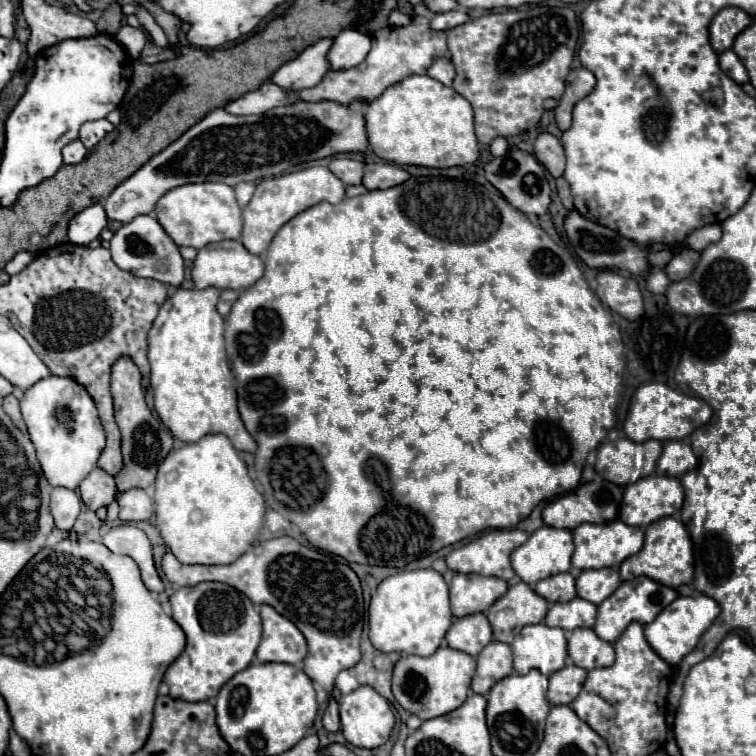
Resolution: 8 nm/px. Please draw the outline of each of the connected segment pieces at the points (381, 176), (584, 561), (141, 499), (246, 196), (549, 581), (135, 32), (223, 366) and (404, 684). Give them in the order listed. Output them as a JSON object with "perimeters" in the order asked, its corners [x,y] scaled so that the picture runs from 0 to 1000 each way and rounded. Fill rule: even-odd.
{"perimeters":[[[[484,217],[481,220],[481,246],[487,251],[519,249],[537,241],[542,230],[524,217]]],[[[823,688],[802,690],[802,693],[770,693],[762,701],[757,701],[759,709],[759,733],[757,733],[757,749],[765,754],[780,754],[780,751],[802,751],[802,749],[817,749],[828,738],[839,735],[852,717],[852,701],[841,696],[828,696]]],[[[188,646],[161,651],[156,656],[156,667],[159,667],[159,688],[164,690],[196,688],[204,680],[204,664],[198,653]]],[[[320,241],[320,243],[315,243],[315,246],[310,249],[312,265],[315,265],[315,270],[317,270],[320,275],[331,267],[331,262],[333,262],[333,257],[336,257],[336,249],[339,249],[336,241]]],[[[751,757],[714,767],[706,775],[706,783],[712,788],[722,791],[728,799],[733,799],[733,796],[751,796],[751,794],[759,794],[762,791],[759,765]]],[[[164,32],[153,42],[151,50],[156,50],[156,56],[161,56],[161,61],[167,61],[167,69],[172,71],[172,77],[183,77],[188,69],[188,61],[196,53],[196,45],[190,42],[190,37],[175,37],[175,34]]],[[[235,381],[225,394],[222,415],[209,415],[196,442],[198,513],[204,519],[204,540],[230,579],[241,585],[262,585],[272,574],[296,574],[315,598],[339,598],[336,579],[325,571],[312,540],[312,505],[302,487],[296,463],[296,423],[286,410],[291,386],[286,381],[243,384]]],[[[582,854],[571,868],[532,868],[521,881],[519,915],[524,929],[550,944],[556,952],[569,952],[585,944],[593,944],[611,934],[622,918],[622,902],[627,894],[627,870],[611,865],[608,860],[595,860]]]]}

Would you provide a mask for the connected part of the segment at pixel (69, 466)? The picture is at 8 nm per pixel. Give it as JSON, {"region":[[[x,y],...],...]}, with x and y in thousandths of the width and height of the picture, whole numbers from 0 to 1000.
{"region":[[[63,497],[32,519],[26,540],[63,640],[101,648],[138,595],[138,569],[119,521],[95,500]]]}

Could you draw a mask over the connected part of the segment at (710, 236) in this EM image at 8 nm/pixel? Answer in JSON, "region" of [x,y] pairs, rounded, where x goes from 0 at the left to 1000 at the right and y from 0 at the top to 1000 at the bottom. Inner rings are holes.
{"region":[[[934,296],[923,304],[918,304],[910,315],[907,315],[907,323],[910,325],[918,325],[923,331],[931,331],[937,323],[942,320],[950,320],[955,315],[955,304],[950,296]]]}

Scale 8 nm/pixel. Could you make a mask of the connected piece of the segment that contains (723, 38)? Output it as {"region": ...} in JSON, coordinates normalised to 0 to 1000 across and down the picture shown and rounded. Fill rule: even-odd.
{"region":[[[958,11],[952,13],[942,32],[939,32],[939,58],[942,63],[955,71],[958,66],[966,66],[971,58],[971,50],[995,32],[995,24],[981,11]]]}

